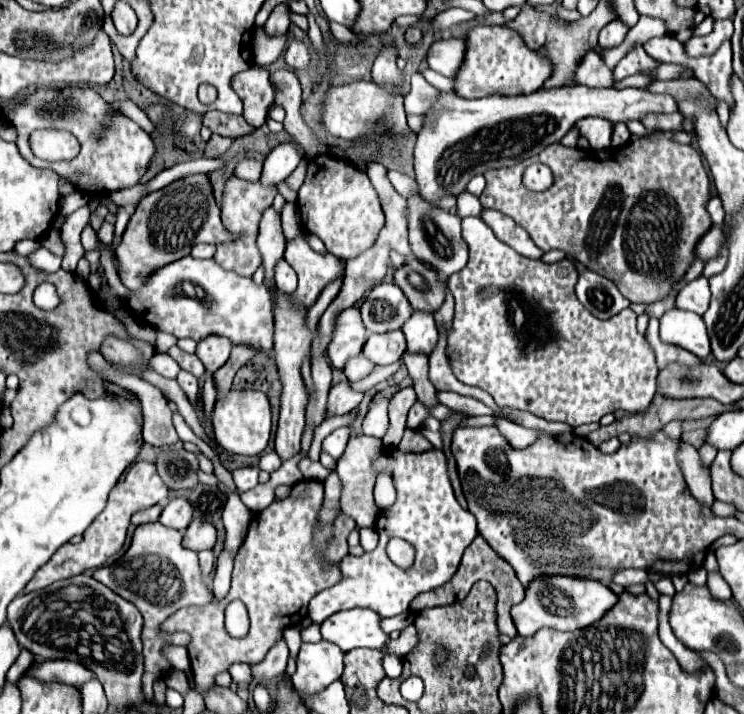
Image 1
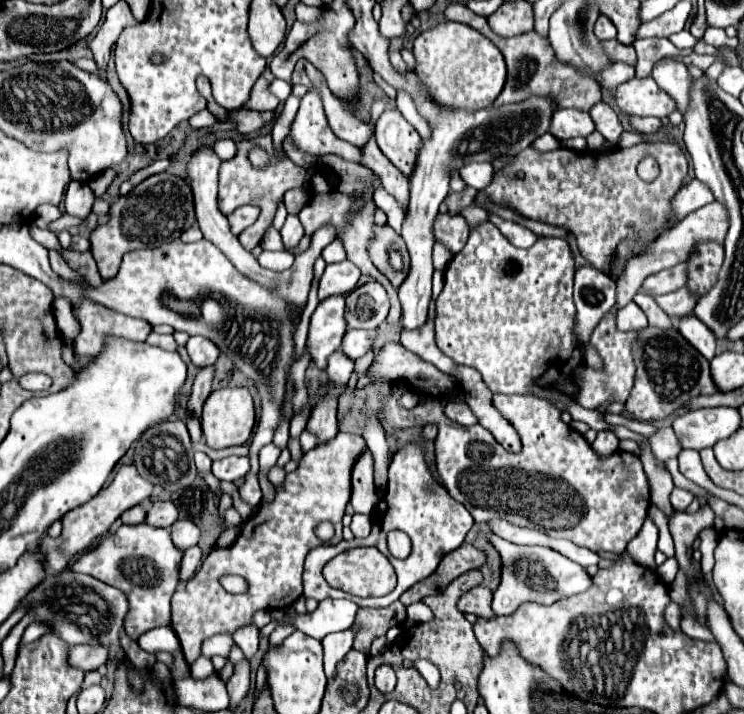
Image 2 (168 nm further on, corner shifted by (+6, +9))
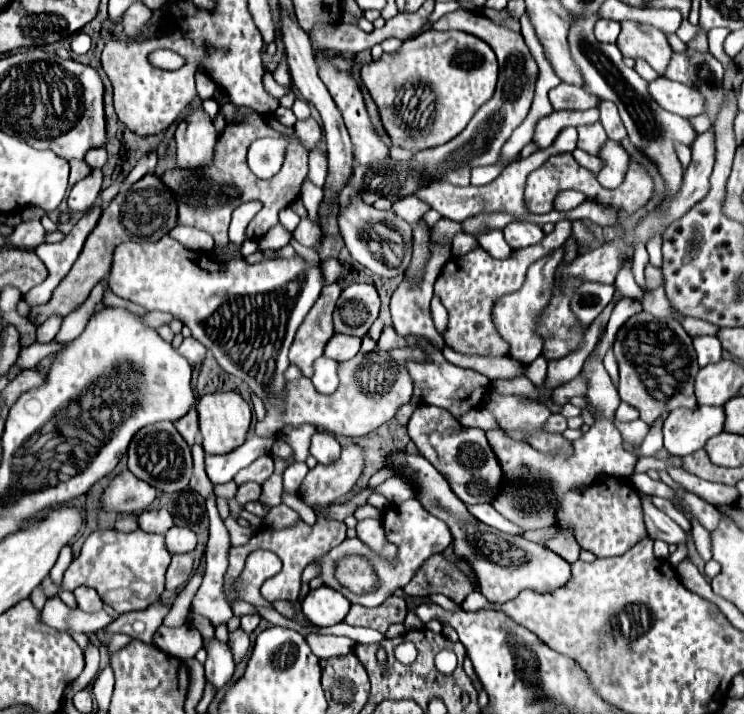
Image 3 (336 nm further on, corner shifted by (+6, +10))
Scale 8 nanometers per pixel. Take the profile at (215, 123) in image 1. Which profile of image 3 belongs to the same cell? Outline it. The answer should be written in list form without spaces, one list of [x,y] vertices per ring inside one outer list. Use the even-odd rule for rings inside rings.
[[[198,72],[195,76],[196,90],[198,96],[202,100],[212,98],[213,92],[215,91],[214,87],[217,87],[216,84],[214,84],[213,80],[211,80],[209,76],[205,76],[205,75],[207,74]]]

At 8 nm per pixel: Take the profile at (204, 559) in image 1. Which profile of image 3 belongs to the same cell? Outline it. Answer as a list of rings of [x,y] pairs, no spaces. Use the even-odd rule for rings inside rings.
[[[175,554],[169,564],[169,570],[167,570],[165,588],[169,592],[181,590],[189,582],[191,574],[193,574],[193,556],[191,554]]]

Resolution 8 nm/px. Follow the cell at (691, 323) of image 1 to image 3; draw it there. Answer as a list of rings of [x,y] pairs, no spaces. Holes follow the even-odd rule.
[[[695,336],[693,346],[697,350],[699,366],[707,366],[711,362],[721,360],[721,342],[717,336]]]

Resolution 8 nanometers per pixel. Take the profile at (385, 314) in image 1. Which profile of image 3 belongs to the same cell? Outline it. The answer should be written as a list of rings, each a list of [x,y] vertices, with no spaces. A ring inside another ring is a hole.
[[[351,284],[347,286],[337,302],[333,322],[335,332],[365,336],[371,324],[377,320],[381,300],[373,284]]]

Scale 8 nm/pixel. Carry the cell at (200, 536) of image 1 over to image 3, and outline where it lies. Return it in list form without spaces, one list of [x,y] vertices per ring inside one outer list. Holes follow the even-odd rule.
[[[173,526],[167,536],[167,550],[171,554],[185,554],[185,552],[193,552],[195,544],[197,544],[197,536],[191,528],[181,528],[181,526]]]

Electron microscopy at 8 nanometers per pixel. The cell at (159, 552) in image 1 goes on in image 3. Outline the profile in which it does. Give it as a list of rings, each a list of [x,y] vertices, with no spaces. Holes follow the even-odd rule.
[[[141,528],[129,534],[119,530],[95,530],[85,540],[81,554],[67,568],[61,586],[57,586],[51,578],[45,578],[41,588],[49,600],[53,596],[59,596],[63,590],[73,592],[77,586],[91,586],[117,614],[139,612],[159,602],[165,590],[165,572],[169,568],[169,562],[171,554],[165,548],[165,538],[159,534],[147,534]]]

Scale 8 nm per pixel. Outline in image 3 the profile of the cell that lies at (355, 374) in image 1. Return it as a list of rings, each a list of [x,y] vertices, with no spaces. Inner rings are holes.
[[[321,356],[319,360],[315,360],[313,386],[315,386],[317,392],[321,392],[321,394],[331,394],[331,392],[337,390],[337,386],[339,386],[337,368],[339,368],[339,362],[335,362],[333,358]]]

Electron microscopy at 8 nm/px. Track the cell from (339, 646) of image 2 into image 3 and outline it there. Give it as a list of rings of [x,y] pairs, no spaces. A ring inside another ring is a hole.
[[[311,634],[311,636],[307,636],[307,644],[321,660],[349,654],[355,648],[355,642],[351,638],[343,638],[343,636],[315,636],[315,634]]]

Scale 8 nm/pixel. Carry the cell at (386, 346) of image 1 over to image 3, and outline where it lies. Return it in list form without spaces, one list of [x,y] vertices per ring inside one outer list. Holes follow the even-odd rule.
[[[335,334],[331,342],[327,342],[325,356],[337,360],[337,362],[347,362],[351,360],[361,348],[361,338],[359,336],[349,336],[349,334]]]

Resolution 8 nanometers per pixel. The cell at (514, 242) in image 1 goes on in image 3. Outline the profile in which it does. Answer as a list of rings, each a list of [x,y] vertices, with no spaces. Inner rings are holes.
[[[511,222],[503,228],[503,234],[505,234],[507,244],[513,250],[537,244],[543,238],[543,230],[539,230],[539,226],[531,222]]]

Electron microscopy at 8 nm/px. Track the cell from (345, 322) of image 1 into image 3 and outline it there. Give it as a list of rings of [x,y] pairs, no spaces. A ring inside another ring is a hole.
[[[339,284],[325,286],[319,296],[319,302],[315,302],[315,306],[309,310],[309,314],[305,316],[305,320],[301,322],[295,334],[295,342],[289,350],[291,364],[297,364],[303,376],[307,378],[311,378],[313,374],[313,362],[323,354],[327,342],[335,334],[333,310],[339,294],[341,294]]]

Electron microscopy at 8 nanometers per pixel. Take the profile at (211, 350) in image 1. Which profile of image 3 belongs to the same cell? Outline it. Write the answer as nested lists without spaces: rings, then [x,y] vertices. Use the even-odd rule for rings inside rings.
[[[189,336],[189,338],[183,340],[183,344],[179,346],[177,352],[183,354],[183,356],[189,360],[189,364],[201,364],[207,350],[205,350],[205,346],[203,346],[199,340],[195,340],[195,338]]]

